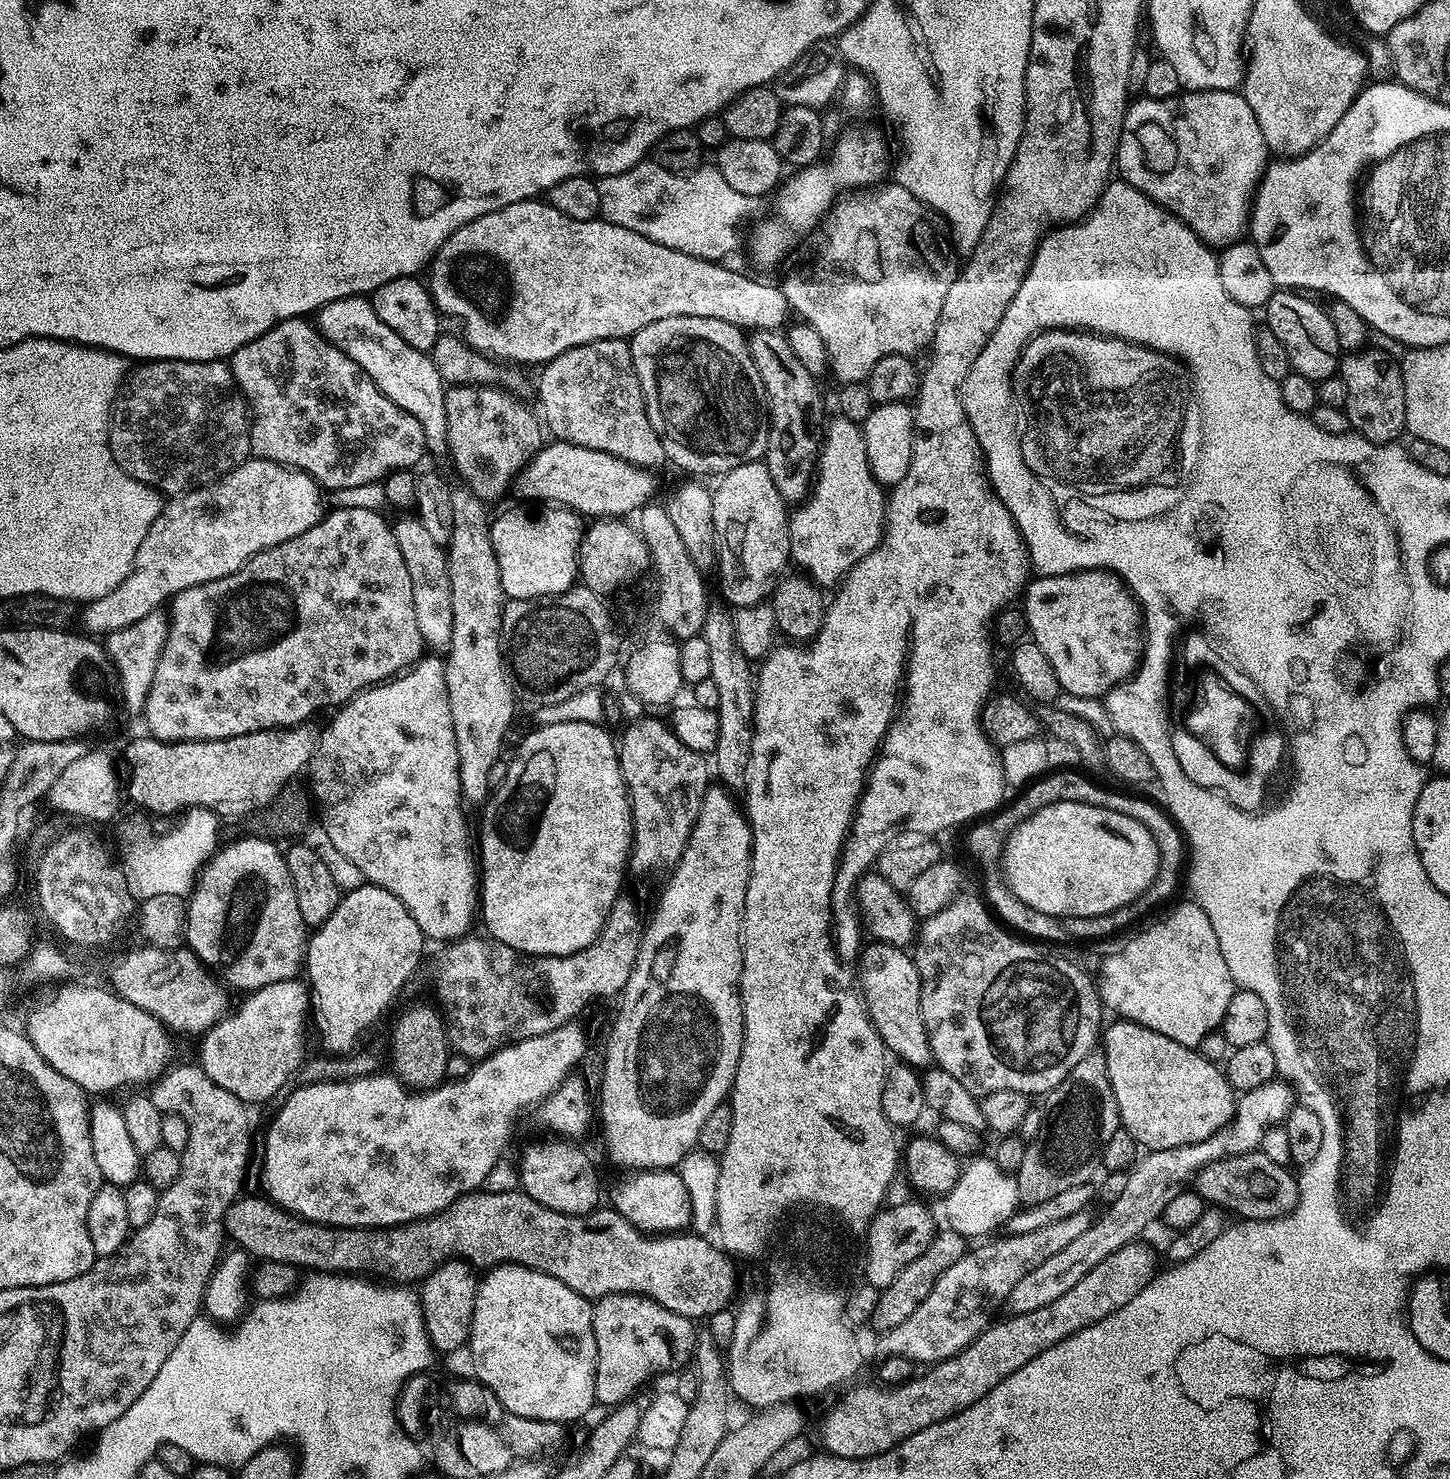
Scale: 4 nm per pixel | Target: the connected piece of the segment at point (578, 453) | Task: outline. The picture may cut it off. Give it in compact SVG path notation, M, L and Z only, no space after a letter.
M563 442L551 443L545 443L517 473L510 489L511 495L521 496L524 500L536 500L541 496L544 500L552 500L548 502L553 505L570 508L584 518L624 518L628 516L627 512L635 513L653 499L652 482L641 469L636 469L602 450L590 450L586 446Z

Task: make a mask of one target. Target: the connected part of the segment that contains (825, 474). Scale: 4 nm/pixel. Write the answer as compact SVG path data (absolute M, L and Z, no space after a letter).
M841 415L835 419L829 419L823 429L812 487L803 503L791 509L788 518L791 563L797 564L797 569L817 586L839 585L851 568L880 547L886 527L886 492L872 473L861 425Z

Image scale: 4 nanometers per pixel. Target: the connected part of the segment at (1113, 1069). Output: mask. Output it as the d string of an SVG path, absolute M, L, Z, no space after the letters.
M1116 1018L1113 1021L1113 1024L1109 1028L1107 1025L1102 1032L1102 1051L1108 1081L1118 1102L1120 1123L1135 1138L1141 1149L1157 1152L1170 1150L1174 1146L1202 1142L1210 1138L1210 1134L1226 1126L1236 1108L1238 1096L1228 1085L1227 1075L1217 1065L1207 1061L1199 1050L1182 1046L1166 1038L1166 1034L1158 1034L1132 1020Z

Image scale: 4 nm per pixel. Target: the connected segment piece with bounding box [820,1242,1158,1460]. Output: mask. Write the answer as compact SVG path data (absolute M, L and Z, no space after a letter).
M1133 1242L1114 1250L1086 1278L1081 1278L1075 1286L1070 1286L1062 1298L1054 1298L1050 1306L1041 1306L1038 1310L1030 1310L1030 1314L1012 1314L1007 1318L1009 1320L997 1319L988 1325L988 1329L978 1338L974 1338L958 1354L954 1354L948 1360L942 1360L938 1364L931 1365L927 1370L906 1381L905 1384L893 1384L891 1386L881 1386L879 1383L860 1384L857 1388L852 1388L828 1413L824 1416L824 1429L821 1430L820 1436L824 1439L823 1451L830 1456L841 1456L851 1460L865 1460L871 1456L882 1454L894 1446L898 1446L906 1438L926 1430L926 1426L934 1426L951 1416L957 1416L962 1410L974 1406L978 1398L986 1398L998 1382L1010 1378L1014 1370L1022 1370L1026 1362L1038 1358L1042 1350L1050 1350L1050 1346L1058 1346L1066 1338L1078 1334L1078 1330L1086 1330L1086 1326L1094 1326L1094 1322L1102 1322L1110 1314L1114 1314L1138 1290L1142 1290L1148 1285L1152 1277L1157 1275L1156 1256L1147 1248L1144 1242Z

